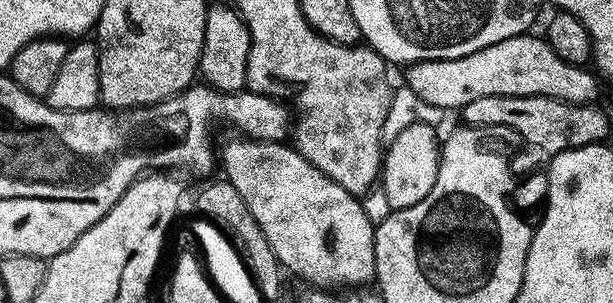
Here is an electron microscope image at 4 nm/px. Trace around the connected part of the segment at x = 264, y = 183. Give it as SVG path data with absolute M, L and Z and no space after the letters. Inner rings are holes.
M238 139L226 150L221 150L220 161L226 164L225 176L232 187L240 191L244 203L248 203L248 211L260 223L268 243L272 243L272 251L276 251L278 264L287 274L295 273L306 281L315 281L315 286L326 287L330 277L334 281L343 281L346 285L354 285L376 269L374 254L375 222L368 219L362 201L344 187L340 187L332 179L322 174L311 161L307 161L297 148L286 143L268 141L251 141Z

